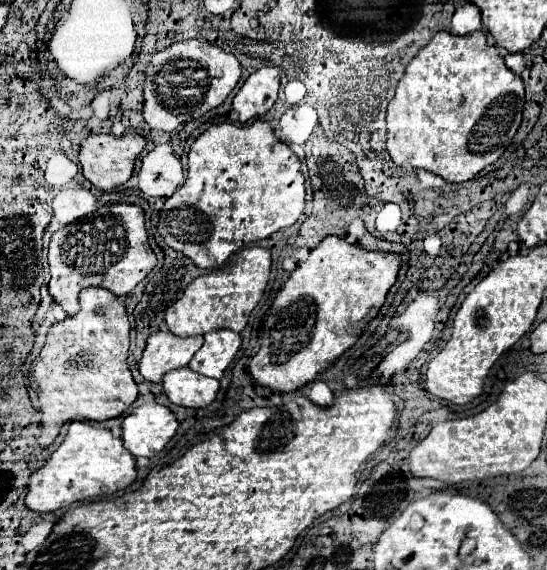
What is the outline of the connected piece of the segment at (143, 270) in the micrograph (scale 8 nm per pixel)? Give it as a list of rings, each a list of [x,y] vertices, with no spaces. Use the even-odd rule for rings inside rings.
[[[110,204],[64,226],[50,240],[48,266],[52,276],[48,292],[70,316],[78,312],[78,292],[86,286],[100,286],[116,296],[130,294],[156,266],[144,228],[144,210],[134,204]]]

